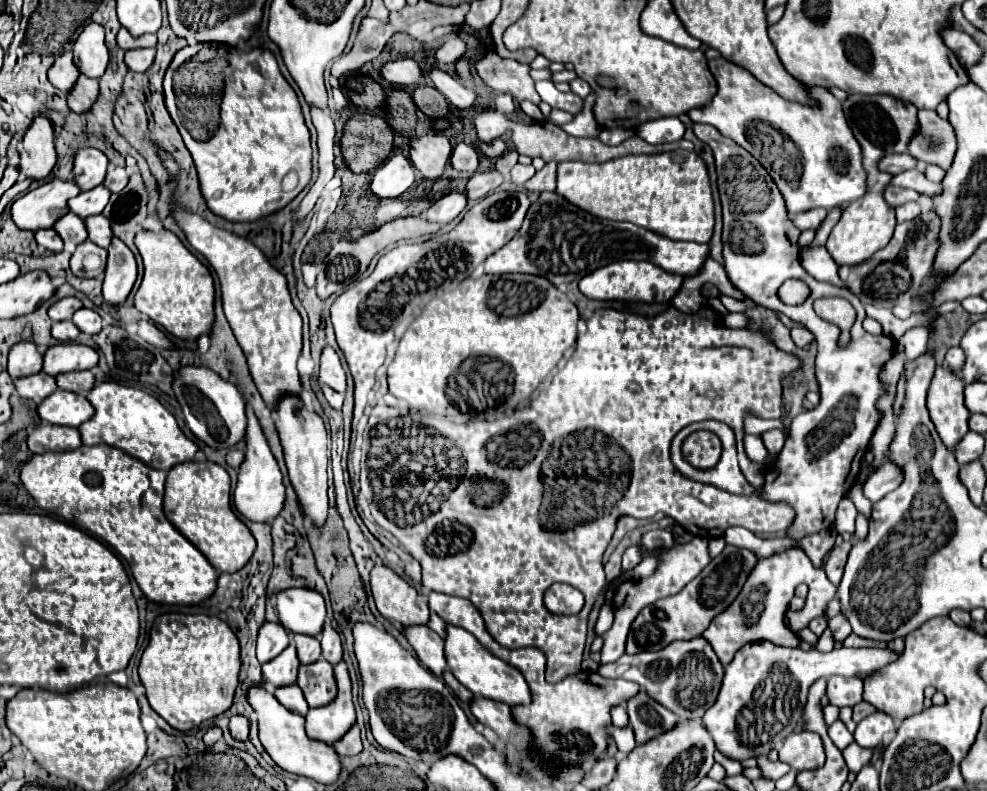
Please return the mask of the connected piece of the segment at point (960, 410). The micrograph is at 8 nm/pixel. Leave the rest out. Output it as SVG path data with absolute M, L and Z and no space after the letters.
M938 366L928 390L928 412L944 446L954 452L956 444L966 436L970 412L964 406L964 382L946 366Z

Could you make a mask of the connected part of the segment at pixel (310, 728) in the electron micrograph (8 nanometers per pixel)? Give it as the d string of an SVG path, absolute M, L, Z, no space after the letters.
M344 662L334 666L334 676L338 682L338 696L334 702L310 708L306 714L306 732L314 740L322 740L326 744L334 744L336 740L350 730L350 726L356 722L356 712L352 704L352 686L348 668Z

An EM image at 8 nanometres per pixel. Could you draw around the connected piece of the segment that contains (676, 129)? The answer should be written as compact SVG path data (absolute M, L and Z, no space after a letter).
M658 118L644 122L636 128L636 134L646 140L648 144L666 144L676 142L684 136L686 128L678 118Z

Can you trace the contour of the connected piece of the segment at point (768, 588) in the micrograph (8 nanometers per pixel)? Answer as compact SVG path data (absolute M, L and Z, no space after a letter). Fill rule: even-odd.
M792 548L782 554L762 558L758 568L754 568L750 580L746 580L746 588L742 588L738 600L734 600L734 604L730 604L730 608L726 608L726 612L722 612L722 616L718 616L714 624L710 624L702 638L710 642L722 666L728 666L734 658L734 652L738 652L742 646L750 642L768 640L776 646L796 648L800 644L800 638L796 633L807 627L811 620L824 614L836 591L837 587L826 578L826 572L816 568L810 562L810 558L804 552L800 552L800 548ZM798 584L808 584L809 593L803 609L792 612L788 610L788 602L792 600Z

